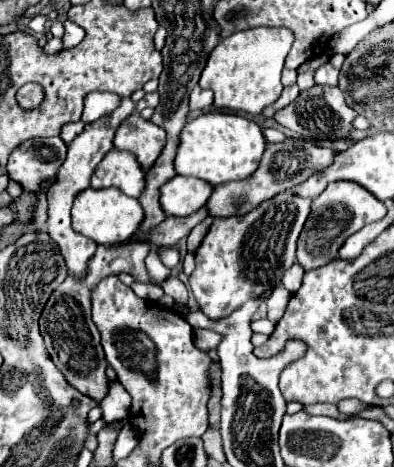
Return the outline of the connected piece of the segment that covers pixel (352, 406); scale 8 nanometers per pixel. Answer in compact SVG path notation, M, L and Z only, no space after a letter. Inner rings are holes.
M344 399L344 401L340 401L336 407L338 407L338 411L340 411L342 415L356 415L356 413L368 409L366 405L362 405L362 403L356 401L356 399Z

